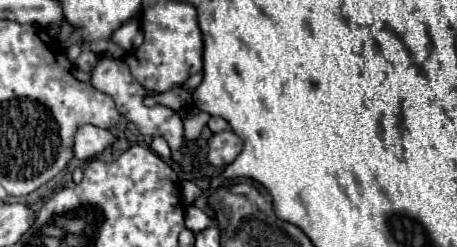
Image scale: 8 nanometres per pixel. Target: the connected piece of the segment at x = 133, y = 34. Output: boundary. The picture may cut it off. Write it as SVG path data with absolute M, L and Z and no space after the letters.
M130 20L130 22L126 22L124 26L120 26L114 32L112 40L116 44L120 44L126 52L130 52L130 50L134 50L134 46L138 48L142 44L142 30L138 28L138 22L136 20Z

